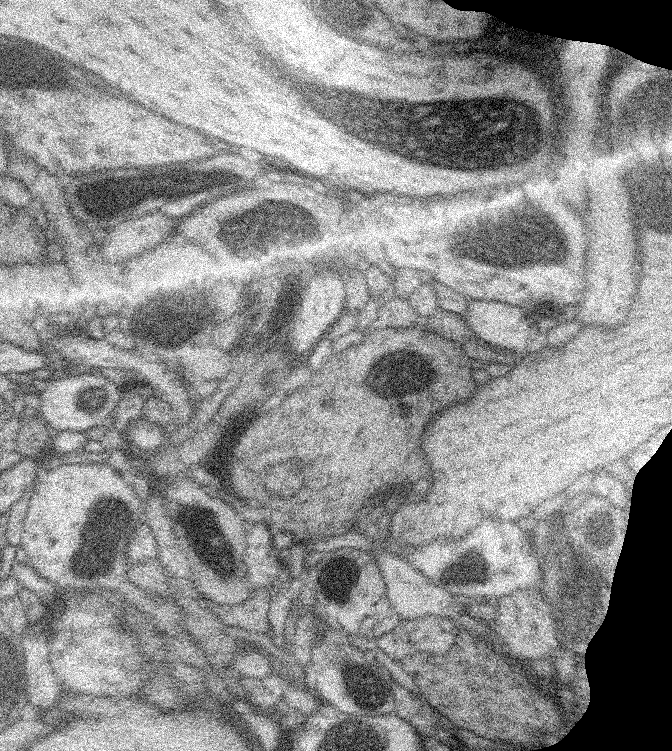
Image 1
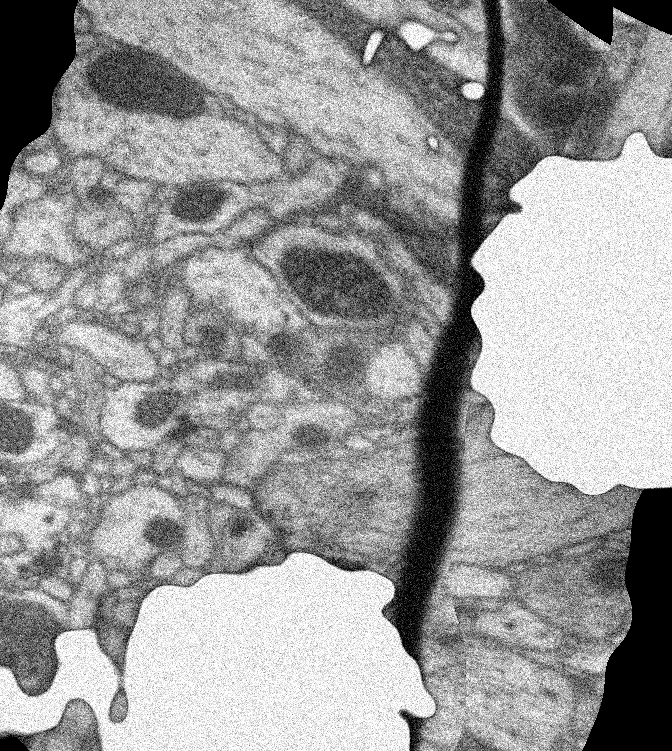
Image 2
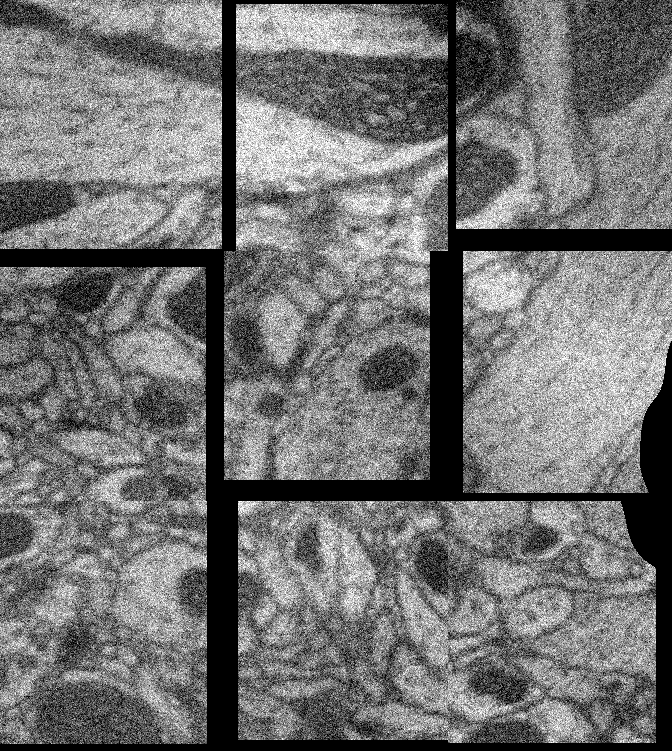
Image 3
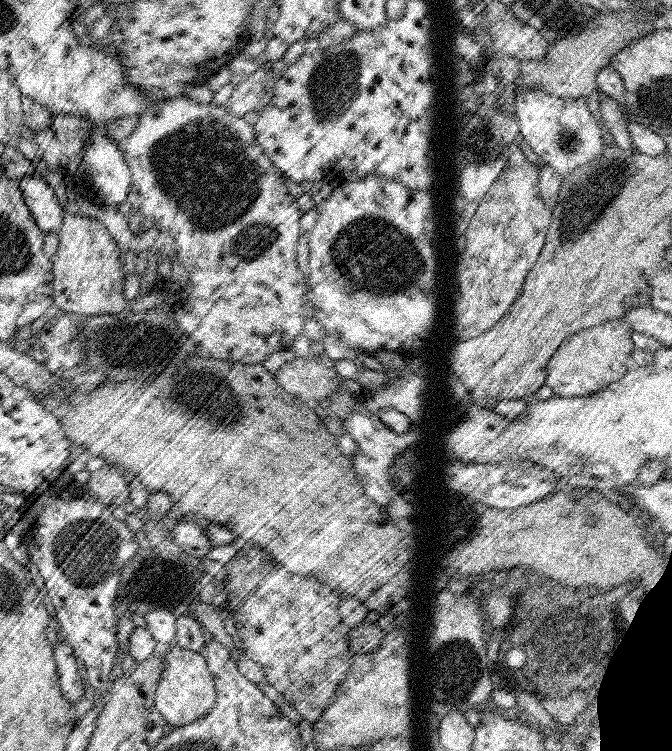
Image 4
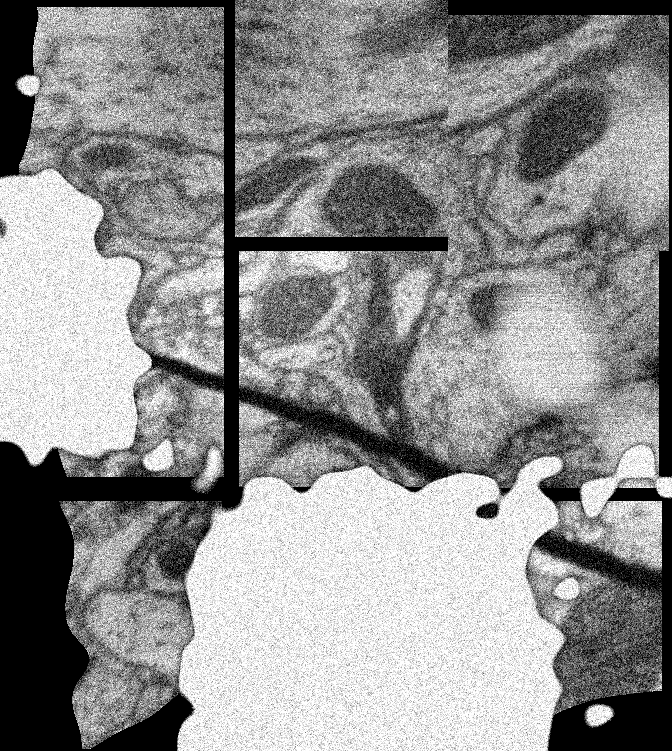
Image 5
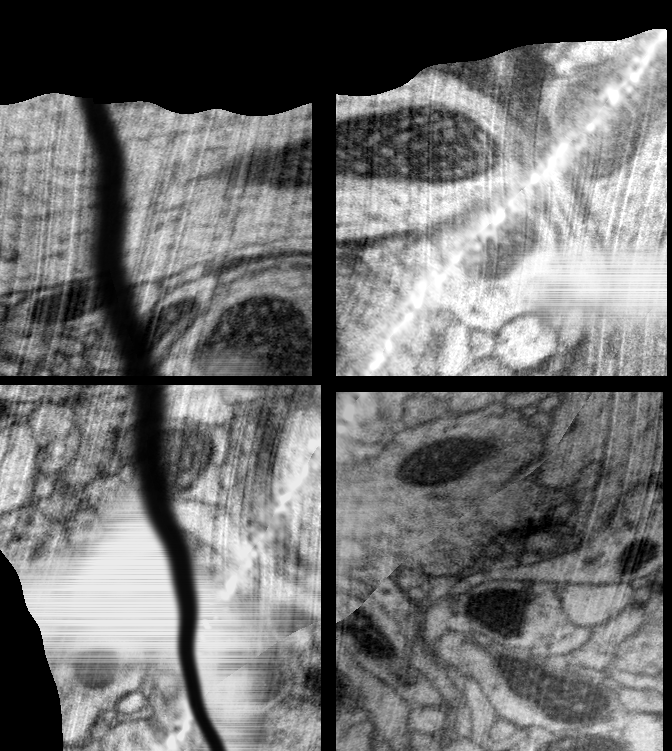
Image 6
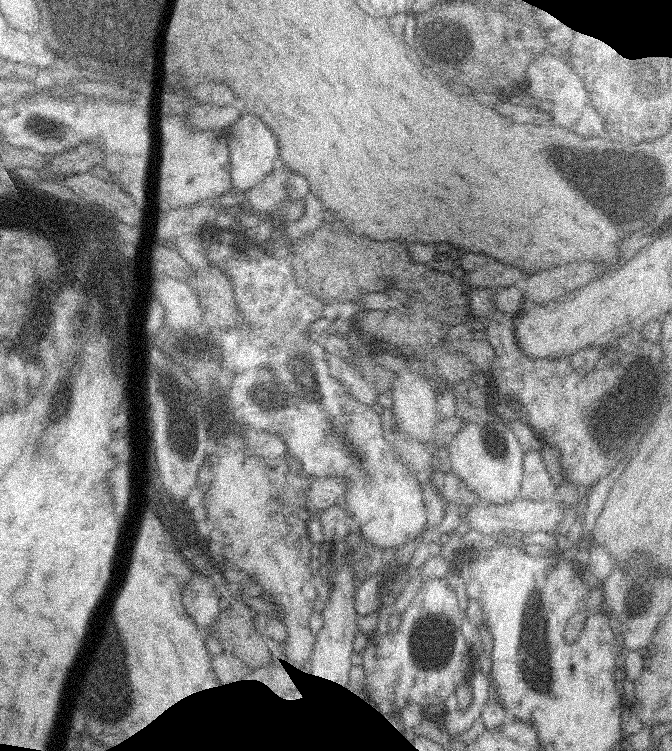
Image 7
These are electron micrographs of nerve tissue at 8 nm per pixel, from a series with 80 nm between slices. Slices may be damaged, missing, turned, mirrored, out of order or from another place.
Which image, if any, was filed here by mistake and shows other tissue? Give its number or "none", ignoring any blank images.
4

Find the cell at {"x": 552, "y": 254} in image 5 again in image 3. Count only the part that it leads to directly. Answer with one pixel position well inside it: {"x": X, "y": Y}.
{"x": 497, "y": 287}

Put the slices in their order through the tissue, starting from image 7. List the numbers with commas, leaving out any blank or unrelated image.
7, 2, 3, 1, 6, 5

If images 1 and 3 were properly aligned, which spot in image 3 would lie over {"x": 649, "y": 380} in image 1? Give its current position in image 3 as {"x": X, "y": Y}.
{"x": 656, "y": 285}

